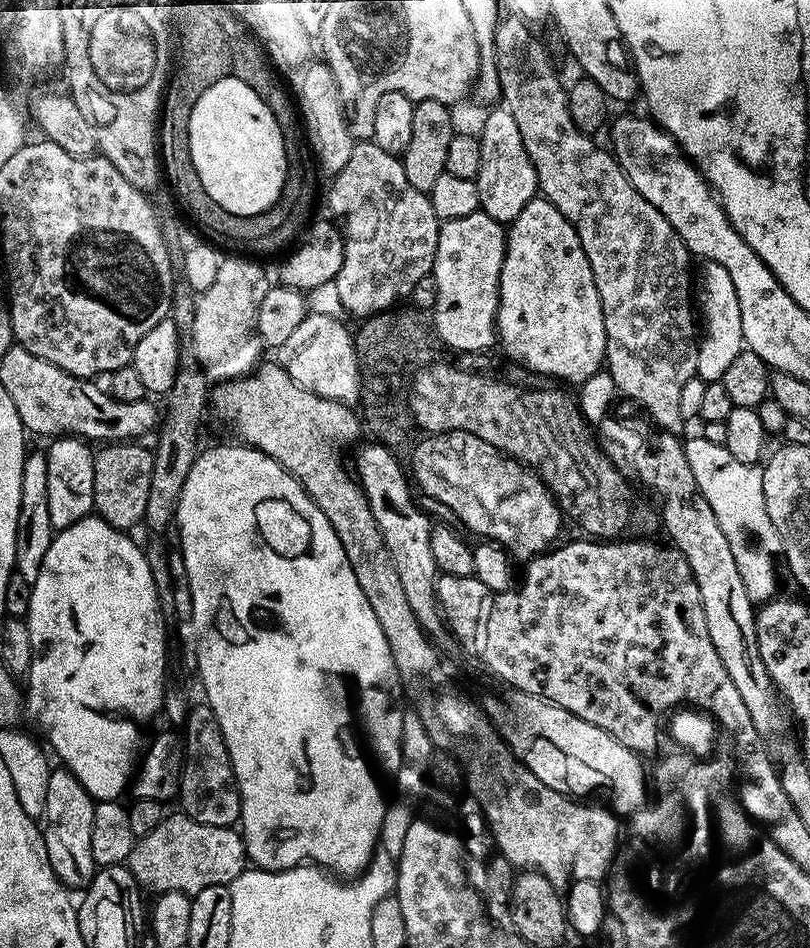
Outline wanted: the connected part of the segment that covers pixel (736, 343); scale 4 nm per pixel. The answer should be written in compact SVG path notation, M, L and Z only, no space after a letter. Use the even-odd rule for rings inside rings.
M703 261L698 272L698 312L704 315L702 320L702 335L696 345L696 376L705 382L723 381L727 367L746 345L742 330L742 313L738 306L737 291L734 281L726 269L718 266L718 262Z

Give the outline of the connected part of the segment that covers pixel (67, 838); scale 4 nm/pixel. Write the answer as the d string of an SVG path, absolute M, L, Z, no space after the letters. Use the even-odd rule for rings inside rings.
M63 766L53 767L50 782L46 782L46 810L42 820L46 854L53 866L60 864L94 865L92 839L94 827L94 810L97 801L74 778L74 774ZM48 823L48 825L46 824Z

